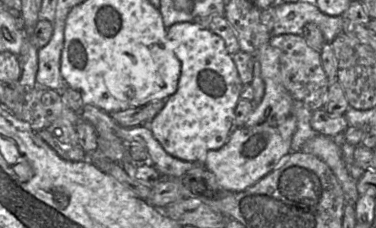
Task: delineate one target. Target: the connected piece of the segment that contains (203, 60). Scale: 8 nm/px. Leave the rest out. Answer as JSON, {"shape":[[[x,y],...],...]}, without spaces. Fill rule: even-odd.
{"shape":[[[195,22],[175,23],[167,29],[171,49],[181,62],[176,92],[149,123],[153,136],[172,157],[200,162],[210,150],[223,147],[234,130],[234,112],[243,83],[224,40]]]}

